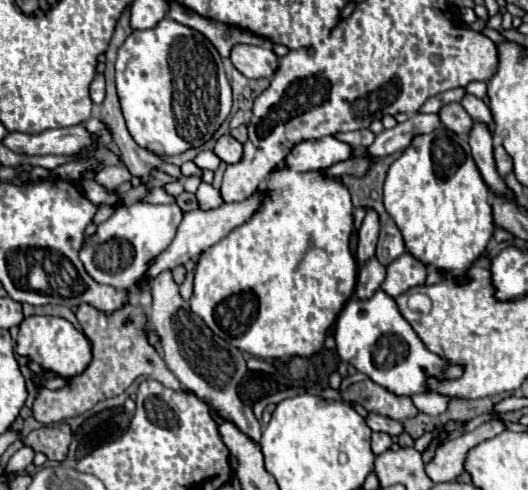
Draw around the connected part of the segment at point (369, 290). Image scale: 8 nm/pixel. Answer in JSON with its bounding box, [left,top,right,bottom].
[355,257,385,299]

